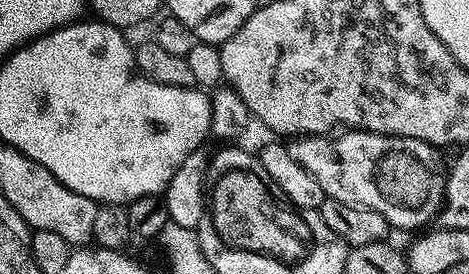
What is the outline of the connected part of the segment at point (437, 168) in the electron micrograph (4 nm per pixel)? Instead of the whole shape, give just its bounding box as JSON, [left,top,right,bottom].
[287,129,446,228]

